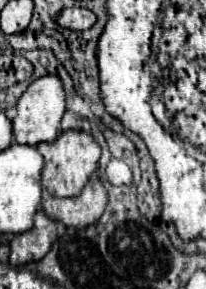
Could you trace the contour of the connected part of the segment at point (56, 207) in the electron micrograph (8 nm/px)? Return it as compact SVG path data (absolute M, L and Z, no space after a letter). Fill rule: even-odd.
M92 177L76 197L46 197L42 209L50 219L62 221L68 227L86 227L96 223L108 203L108 191L100 177Z

